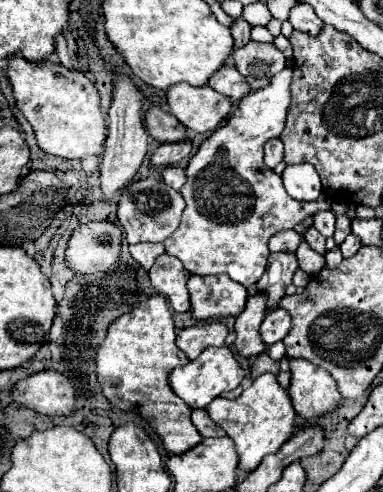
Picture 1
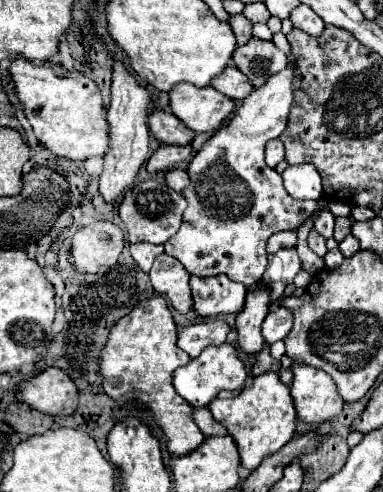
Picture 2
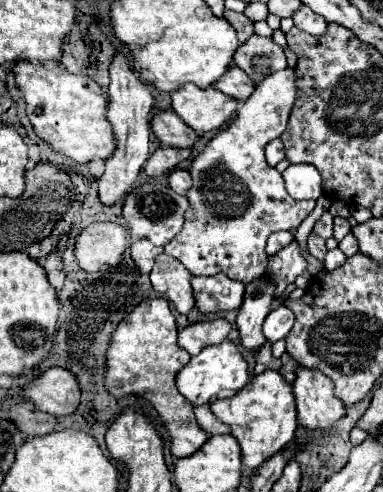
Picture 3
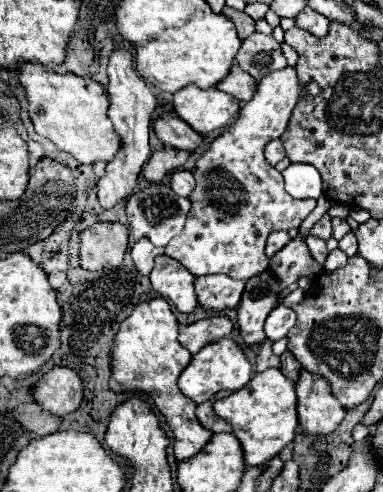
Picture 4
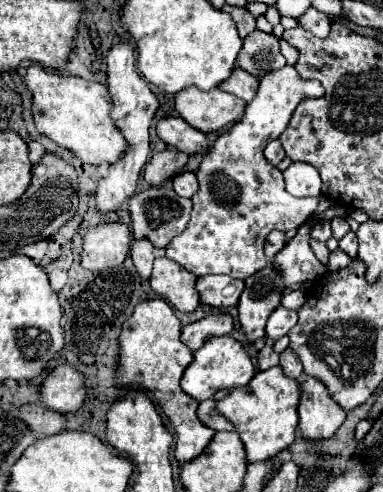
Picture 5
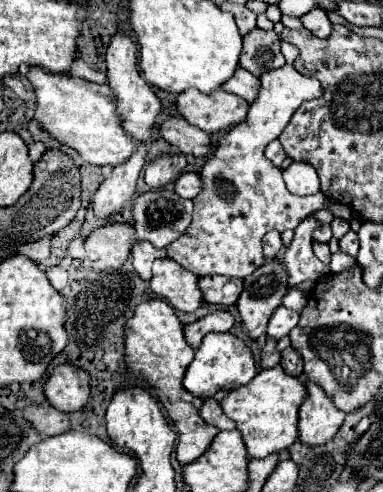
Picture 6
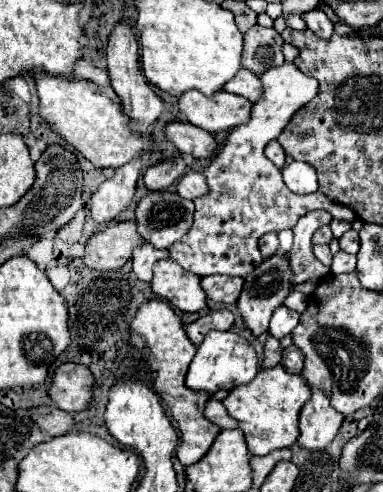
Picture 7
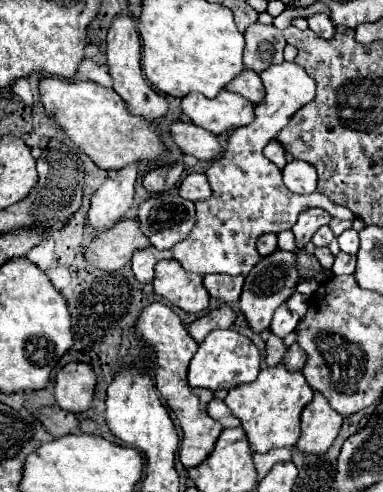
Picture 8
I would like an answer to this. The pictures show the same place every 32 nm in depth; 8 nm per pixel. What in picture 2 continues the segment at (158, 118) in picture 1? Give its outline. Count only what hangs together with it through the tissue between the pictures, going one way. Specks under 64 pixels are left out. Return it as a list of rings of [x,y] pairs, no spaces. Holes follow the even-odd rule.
[[[154,110],[148,116],[148,128],[150,134],[162,144],[190,144],[194,138],[194,132],[188,126],[164,110]]]

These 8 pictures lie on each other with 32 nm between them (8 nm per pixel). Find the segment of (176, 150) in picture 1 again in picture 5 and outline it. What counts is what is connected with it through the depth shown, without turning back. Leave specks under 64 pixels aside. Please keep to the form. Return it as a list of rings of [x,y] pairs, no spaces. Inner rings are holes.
[[[174,150],[156,152],[144,168],[144,178],[150,186],[160,186],[168,178],[182,172],[186,162],[188,162],[188,154],[184,152],[174,152]]]

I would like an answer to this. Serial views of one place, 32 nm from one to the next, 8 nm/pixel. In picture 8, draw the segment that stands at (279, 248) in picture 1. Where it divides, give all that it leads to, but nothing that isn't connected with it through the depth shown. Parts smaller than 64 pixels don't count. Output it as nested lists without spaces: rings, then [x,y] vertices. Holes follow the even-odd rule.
[[[262,234],[262,236],[258,238],[258,242],[256,242],[256,248],[258,248],[260,256],[272,254],[272,252],[278,248],[278,238],[276,238],[276,234]]]

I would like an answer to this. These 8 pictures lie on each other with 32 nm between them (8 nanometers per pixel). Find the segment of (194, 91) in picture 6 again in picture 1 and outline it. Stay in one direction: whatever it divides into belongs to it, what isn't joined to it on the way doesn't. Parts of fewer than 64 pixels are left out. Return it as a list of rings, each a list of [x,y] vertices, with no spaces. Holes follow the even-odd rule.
[[[174,84],[172,88],[166,90],[166,102],[168,102],[170,114],[176,116],[178,122],[184,124],[192,132],[214,132],[218,128],[218,124],[232,110],[232,102],[226,96],[222,96],[216,90],[212,90],[210,86],[194,88],[190,84]]]

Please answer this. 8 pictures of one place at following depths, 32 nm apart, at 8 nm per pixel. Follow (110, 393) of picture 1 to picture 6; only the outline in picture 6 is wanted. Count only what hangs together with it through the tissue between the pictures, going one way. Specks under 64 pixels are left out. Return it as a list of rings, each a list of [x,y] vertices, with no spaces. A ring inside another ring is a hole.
[[[160,298],[140,302],[136,306],[134,316],[124,326],[124,362],[126,362],[126,374],[134,376],[138,382],[146,382],[152,396],[164,406],[170,420],[176,426],[178,432],[178,444],[176,444],[176,458],[178,462],[190,464],[198,460],[208,444],[214,440],[218,430],[210,424],[206,424],[198,414],[196,398],[182,388],[184,372],[194,358],[194,350],[186,344],[182,324],[174,310]]]

